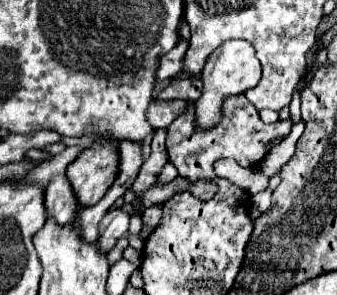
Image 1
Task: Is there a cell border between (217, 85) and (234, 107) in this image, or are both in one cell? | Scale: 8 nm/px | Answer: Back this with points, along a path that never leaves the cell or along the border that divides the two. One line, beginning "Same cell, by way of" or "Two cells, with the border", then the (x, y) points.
Two cells, with the border (194, 101), (195, 127), (198, 131), (206, 132), (209, 130), (214, 130), (222, 122), (222, 107), (223, 104), (226, 102), (226, 99), (244, 94)

